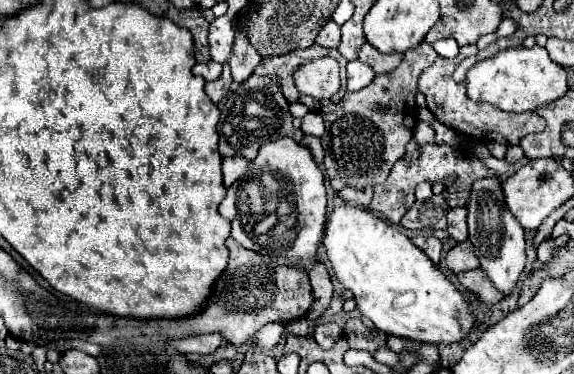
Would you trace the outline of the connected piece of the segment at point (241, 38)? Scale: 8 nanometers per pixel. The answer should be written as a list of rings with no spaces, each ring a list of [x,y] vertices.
[[[238,28],[236,30],[236,42],[234,42],[232,58],[228,62],[234,82],[244,82],[254,72],[254,68],[258,66],[260,60],[262,60],[262,56],[252,48],[246,30]]]

